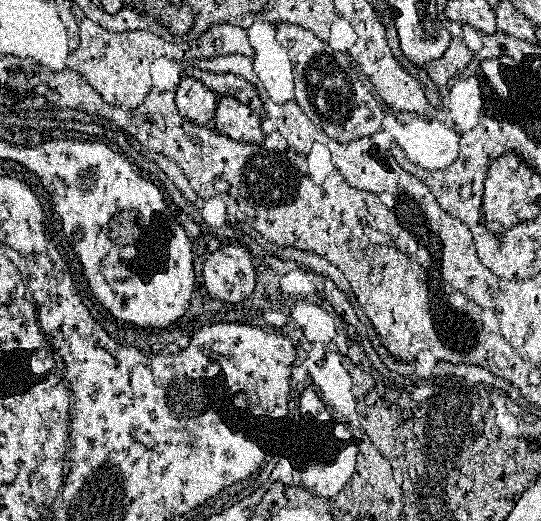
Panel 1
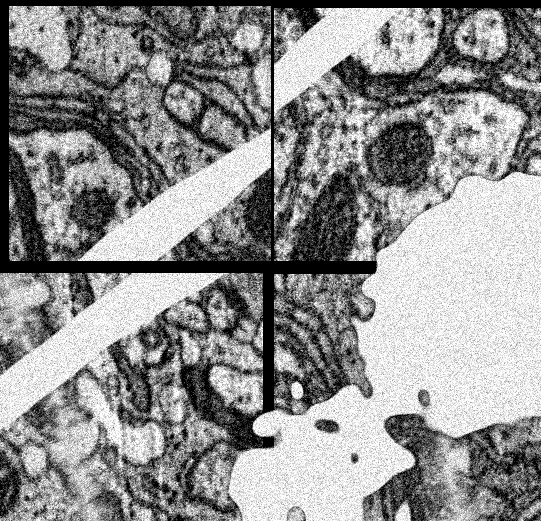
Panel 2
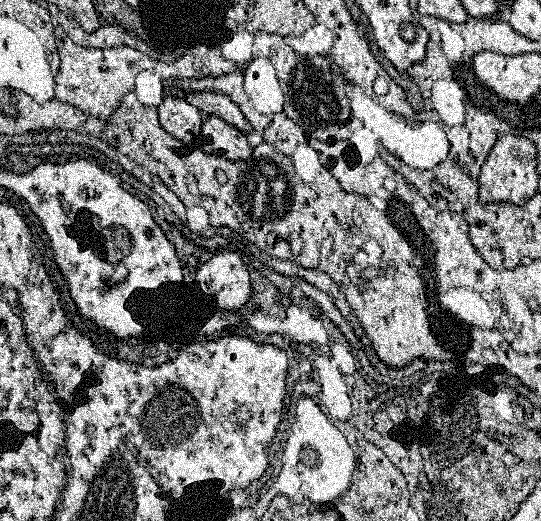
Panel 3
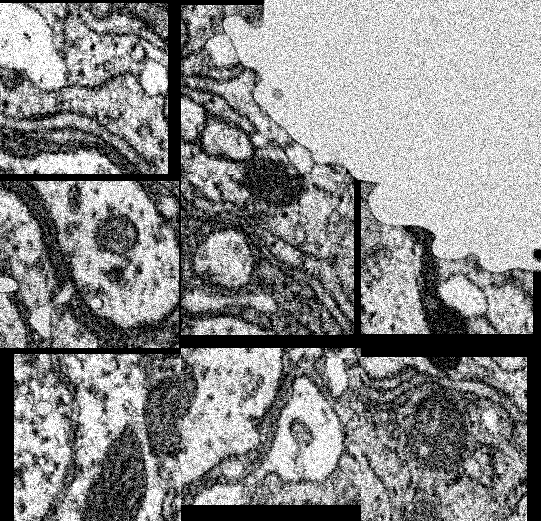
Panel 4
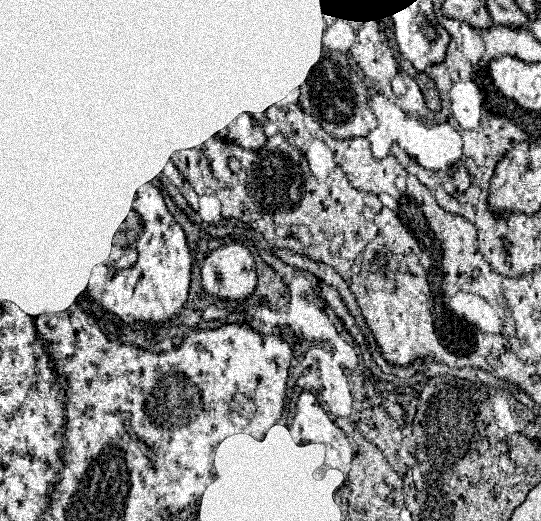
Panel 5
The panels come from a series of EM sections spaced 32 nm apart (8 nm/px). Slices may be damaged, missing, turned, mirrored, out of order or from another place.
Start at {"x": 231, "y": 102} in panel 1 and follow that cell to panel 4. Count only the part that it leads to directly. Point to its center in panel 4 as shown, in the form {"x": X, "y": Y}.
{"x": 220, "y": 139}

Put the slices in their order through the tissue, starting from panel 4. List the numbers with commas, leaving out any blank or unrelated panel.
4, 2, 3, 5, 1

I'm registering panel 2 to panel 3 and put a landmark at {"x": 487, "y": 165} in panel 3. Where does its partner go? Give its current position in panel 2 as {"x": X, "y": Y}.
{"x": 197, "y": 465}

